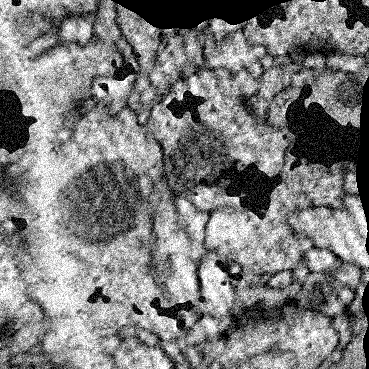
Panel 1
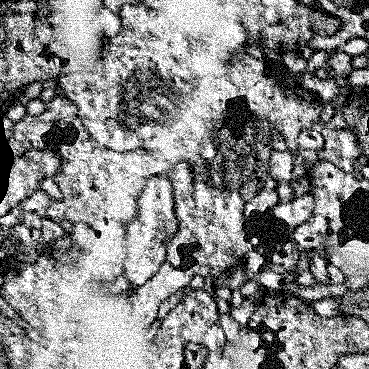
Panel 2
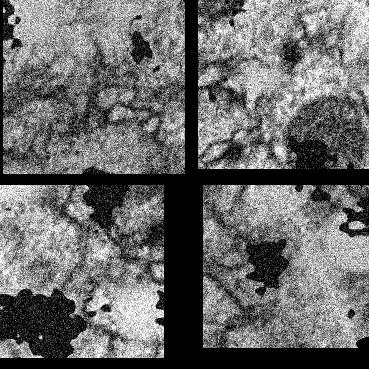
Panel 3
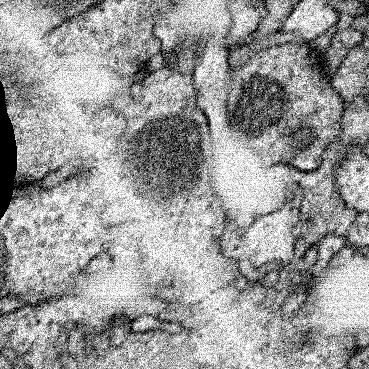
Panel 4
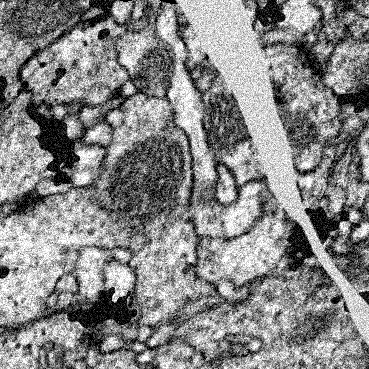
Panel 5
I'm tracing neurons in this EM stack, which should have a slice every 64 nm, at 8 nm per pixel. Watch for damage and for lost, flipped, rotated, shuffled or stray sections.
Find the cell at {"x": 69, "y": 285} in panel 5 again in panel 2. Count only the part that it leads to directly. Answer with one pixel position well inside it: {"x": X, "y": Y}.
{"x": 317, "y": 264}

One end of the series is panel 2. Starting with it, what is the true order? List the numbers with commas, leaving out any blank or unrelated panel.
2, 1, 3, 4, 5

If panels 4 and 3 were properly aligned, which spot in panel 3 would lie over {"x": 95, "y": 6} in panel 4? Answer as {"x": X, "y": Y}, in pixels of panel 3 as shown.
{"x": 234, "y": 2}

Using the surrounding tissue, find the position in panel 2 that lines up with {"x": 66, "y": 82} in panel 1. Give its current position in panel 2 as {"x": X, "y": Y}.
{"x": 271, "y": 22}

